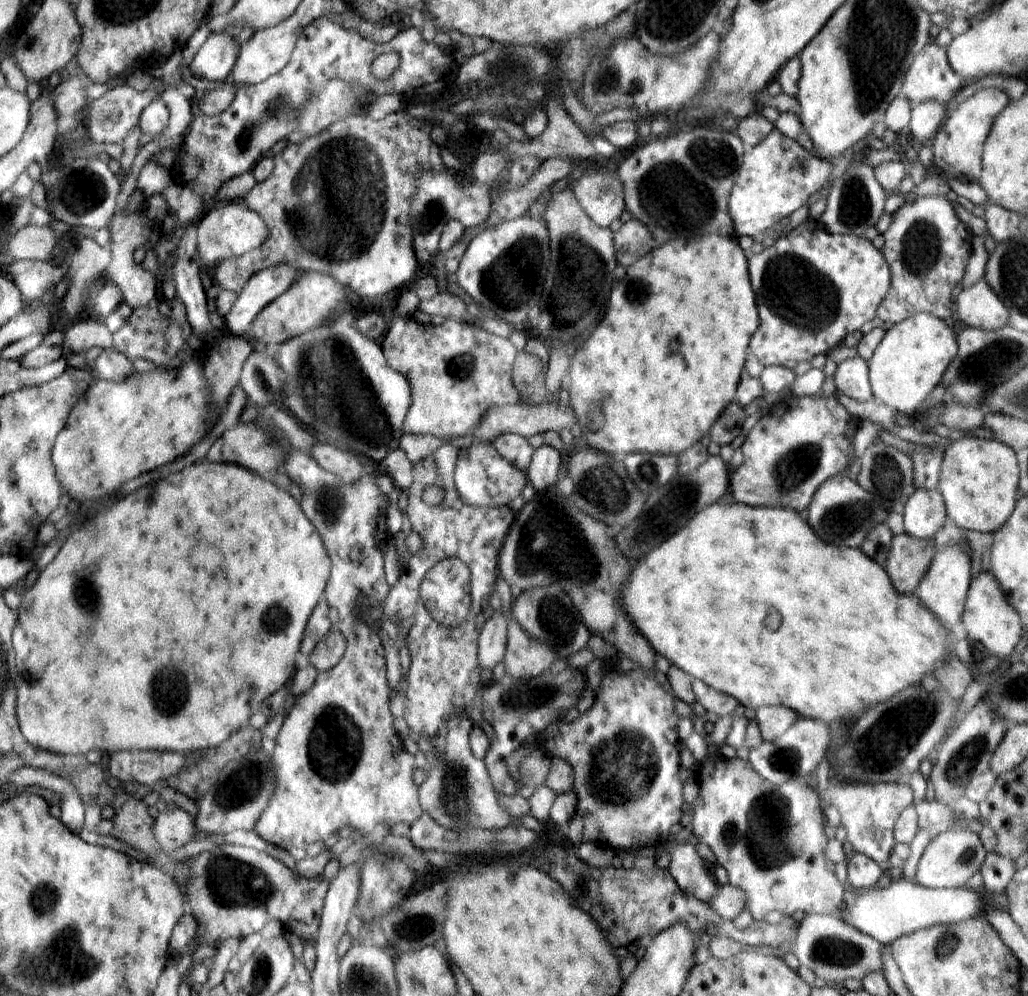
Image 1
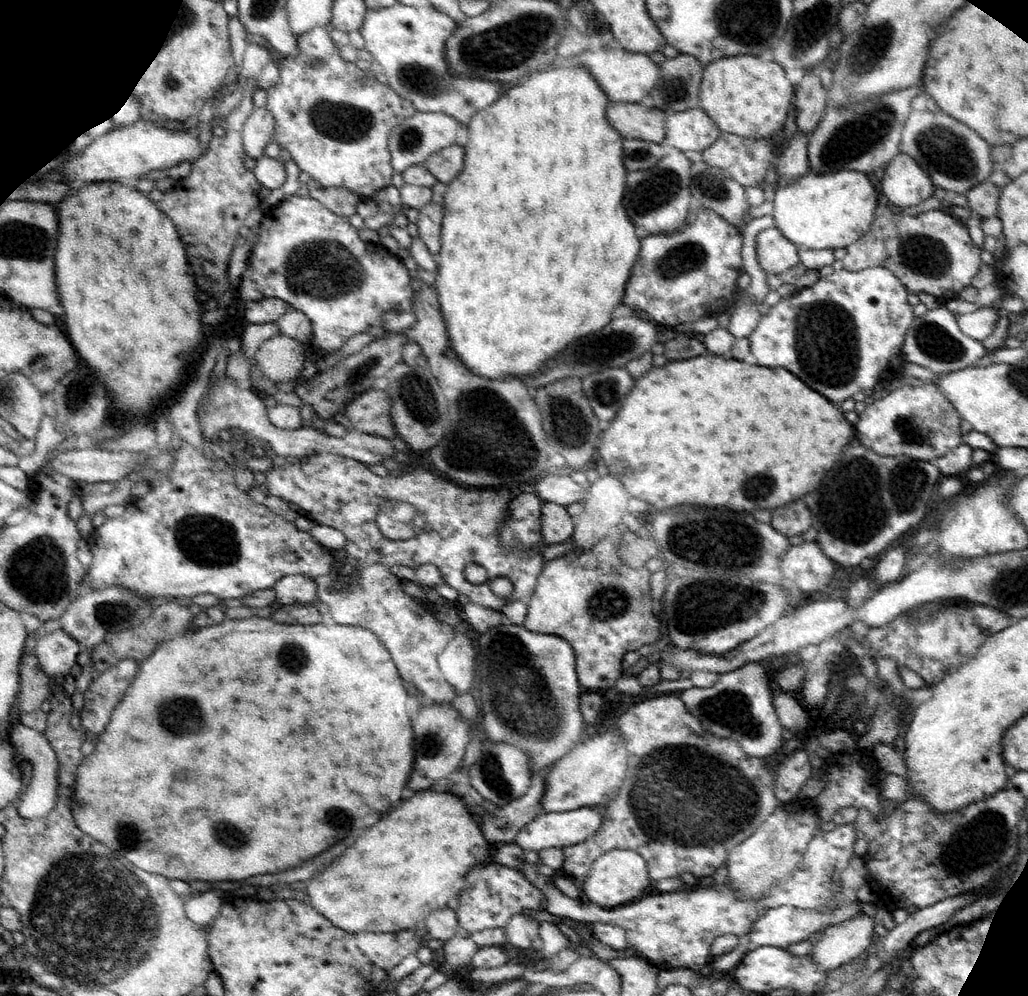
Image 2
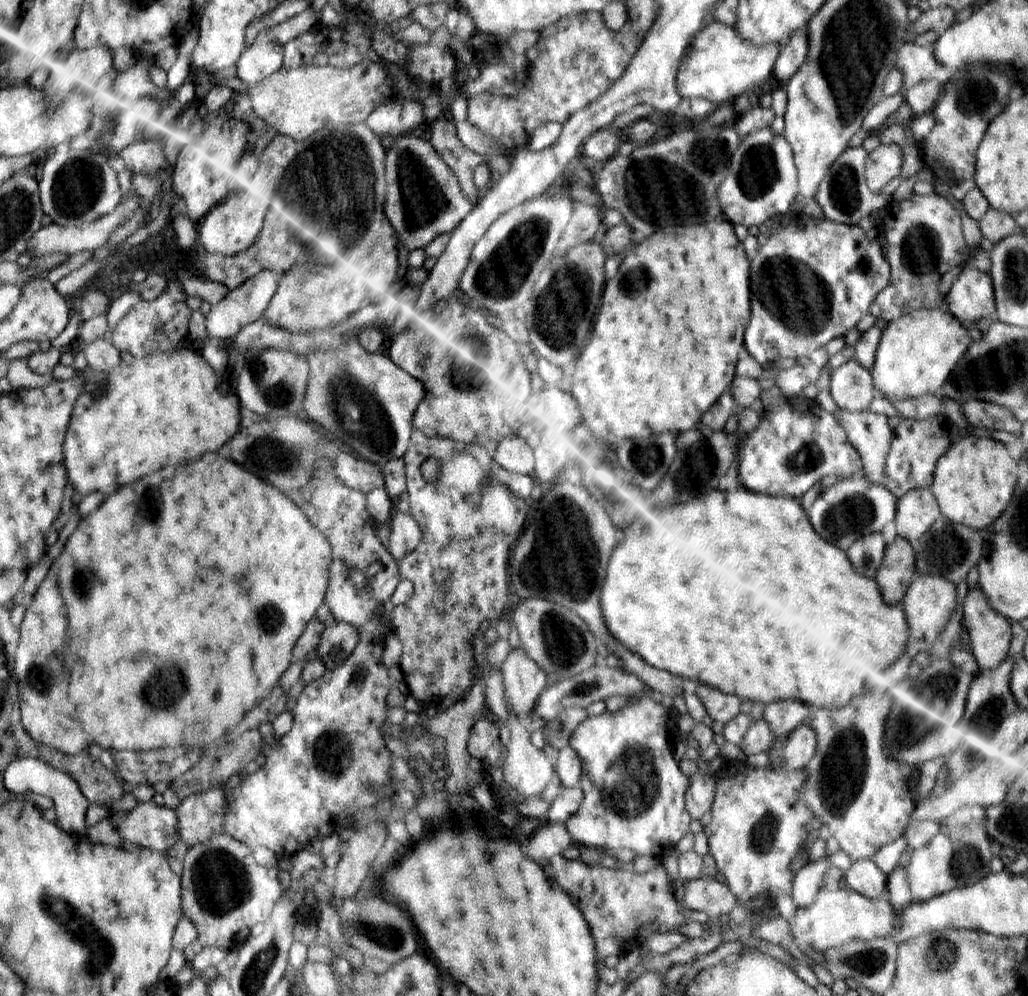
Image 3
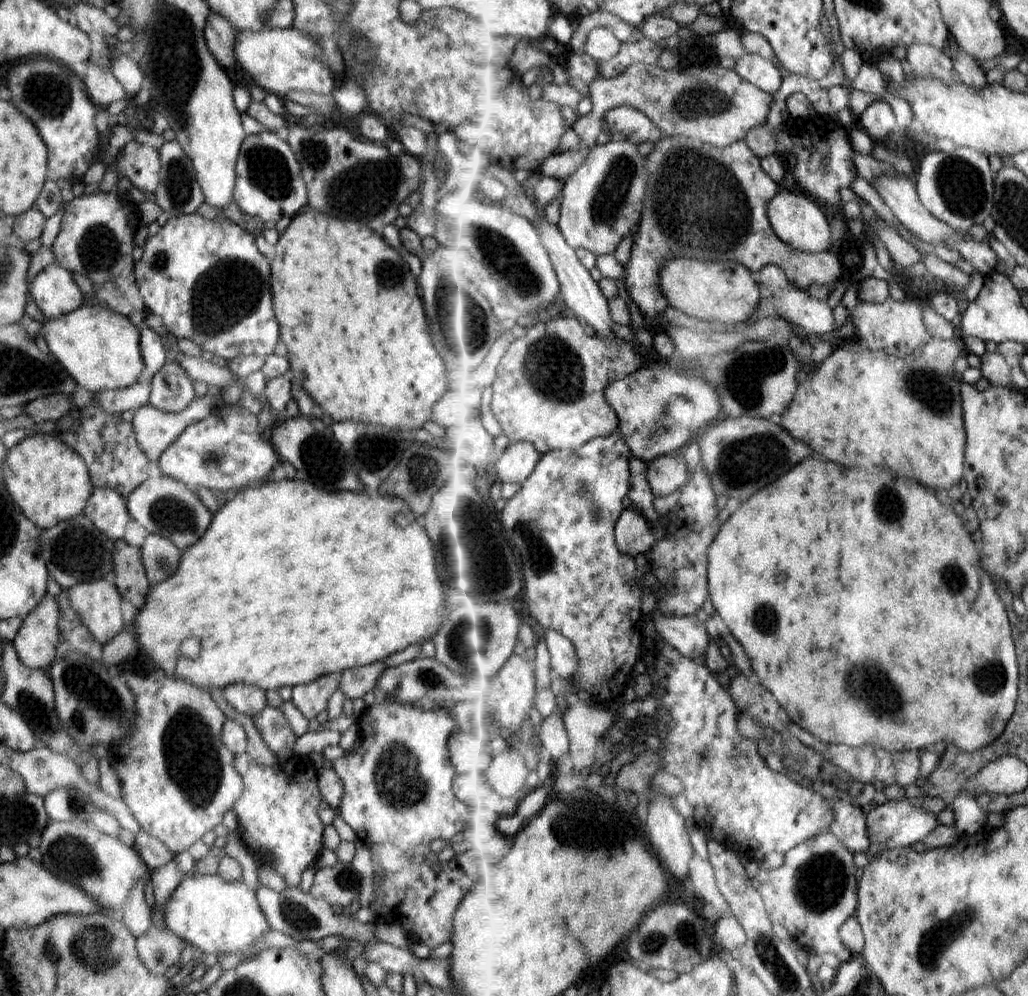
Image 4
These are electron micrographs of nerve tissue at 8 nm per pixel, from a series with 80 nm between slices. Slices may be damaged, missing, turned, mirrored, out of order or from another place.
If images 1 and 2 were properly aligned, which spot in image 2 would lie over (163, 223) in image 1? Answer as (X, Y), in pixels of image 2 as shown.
(589, 937)

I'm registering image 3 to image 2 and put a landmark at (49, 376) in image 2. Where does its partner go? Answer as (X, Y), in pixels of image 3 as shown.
(406, 968)

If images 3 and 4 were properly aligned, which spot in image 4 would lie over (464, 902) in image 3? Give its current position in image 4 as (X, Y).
(568, 903)

